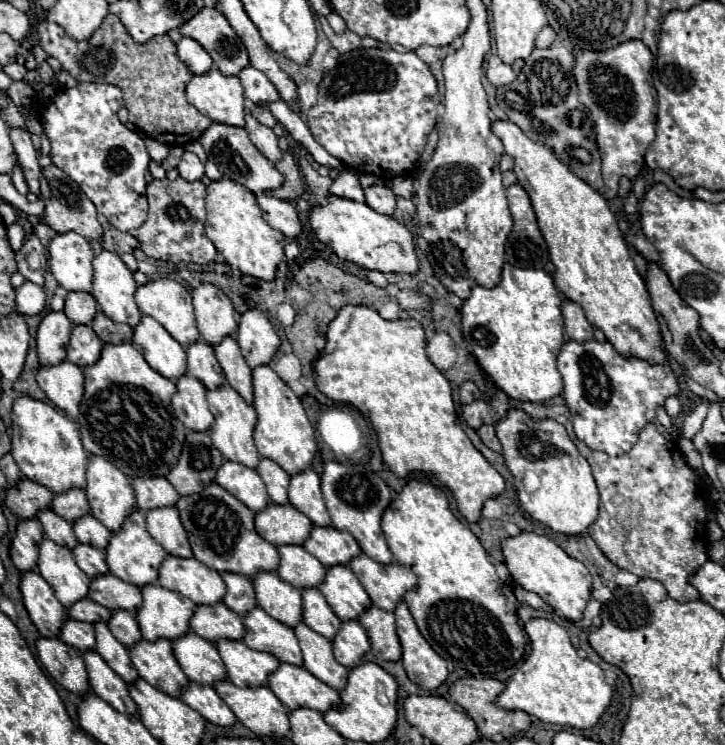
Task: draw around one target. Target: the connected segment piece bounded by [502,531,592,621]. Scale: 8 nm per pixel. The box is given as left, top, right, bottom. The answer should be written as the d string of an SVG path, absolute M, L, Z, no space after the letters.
M520 533L518 537L506 537L502 541L504 563L512 575L512 579L522 585L526 591L538 593L554 611L570 621L580 621L582 613L592 599L592 575L584 563L572 559L564 549L560 549L554 541L536 533Z

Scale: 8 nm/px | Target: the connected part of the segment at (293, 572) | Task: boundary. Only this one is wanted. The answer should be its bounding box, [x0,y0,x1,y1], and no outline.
[278,545,326,589]

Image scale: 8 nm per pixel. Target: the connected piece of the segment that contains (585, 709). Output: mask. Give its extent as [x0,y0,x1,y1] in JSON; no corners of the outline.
[498,619,614,729]

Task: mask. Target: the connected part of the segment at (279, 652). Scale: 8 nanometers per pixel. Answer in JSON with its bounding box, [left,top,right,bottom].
[242,607,302,665]

